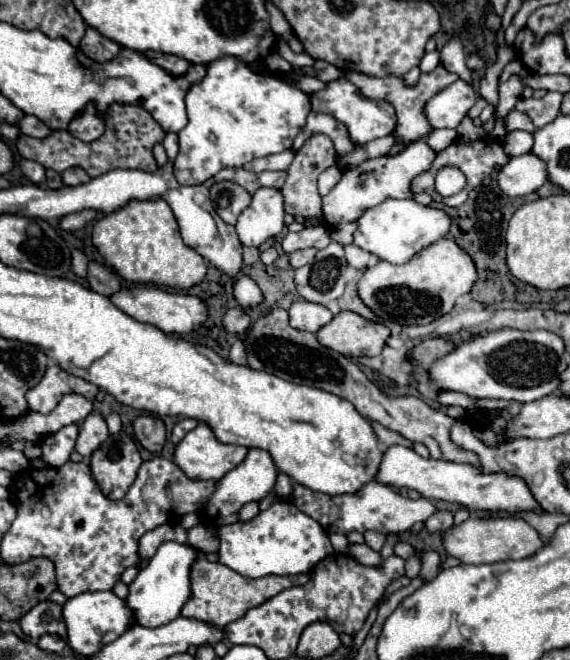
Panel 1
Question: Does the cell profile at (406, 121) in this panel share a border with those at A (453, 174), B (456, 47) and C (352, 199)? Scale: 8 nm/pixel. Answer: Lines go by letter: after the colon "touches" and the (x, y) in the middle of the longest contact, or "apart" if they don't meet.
A: apart
B: touches (448, 71)
C: touches (405, 146)

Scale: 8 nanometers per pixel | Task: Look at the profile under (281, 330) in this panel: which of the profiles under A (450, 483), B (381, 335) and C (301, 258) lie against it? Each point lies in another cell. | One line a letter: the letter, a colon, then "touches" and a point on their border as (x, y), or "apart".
A: touches (454, 461)
B: touches (332, 349)
C: apart

